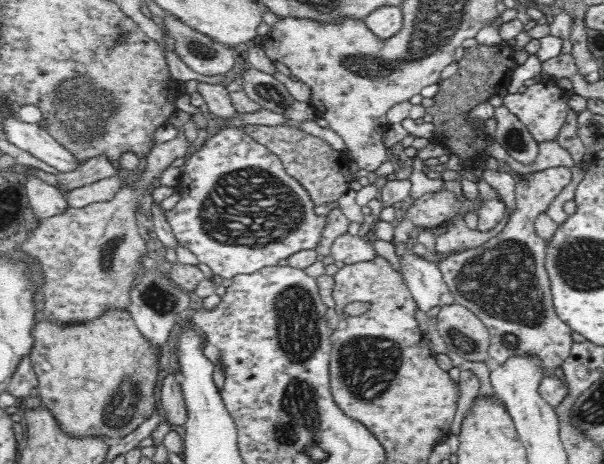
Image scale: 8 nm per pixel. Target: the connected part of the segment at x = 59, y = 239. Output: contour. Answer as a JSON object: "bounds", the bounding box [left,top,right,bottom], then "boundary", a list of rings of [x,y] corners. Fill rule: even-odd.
{"bounds":[18,133,190,325],"boundary":[[[178,133],[174,139],[154,145],[138,180],[127,181],[112,200],[84,208],[69,206],[62,214],[42,220],[29,238],[18,245],[18,251],[42,267],[44,284],[38,288],[38,294],[43,296],[44,319],[56,325],[76,325],[100,318],[108,310],[128,311],[129,292],[143,267],[142,257],[149,256],[136,225],[138,202],[155,177],[176,158],[183,157],[190,144],[184,133]]]}

